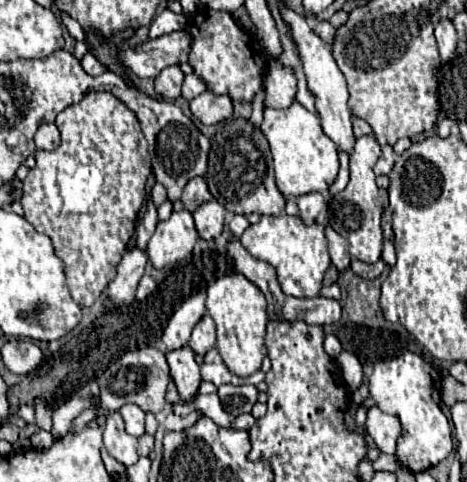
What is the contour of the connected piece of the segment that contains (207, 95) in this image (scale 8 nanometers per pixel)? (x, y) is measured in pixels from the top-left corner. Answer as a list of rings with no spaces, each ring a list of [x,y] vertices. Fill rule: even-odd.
[[[206,90],[198,98],[190,100],[190,110],[202,124],[218,124],[230,118],[232,100],[228,96],[220,96]]]

